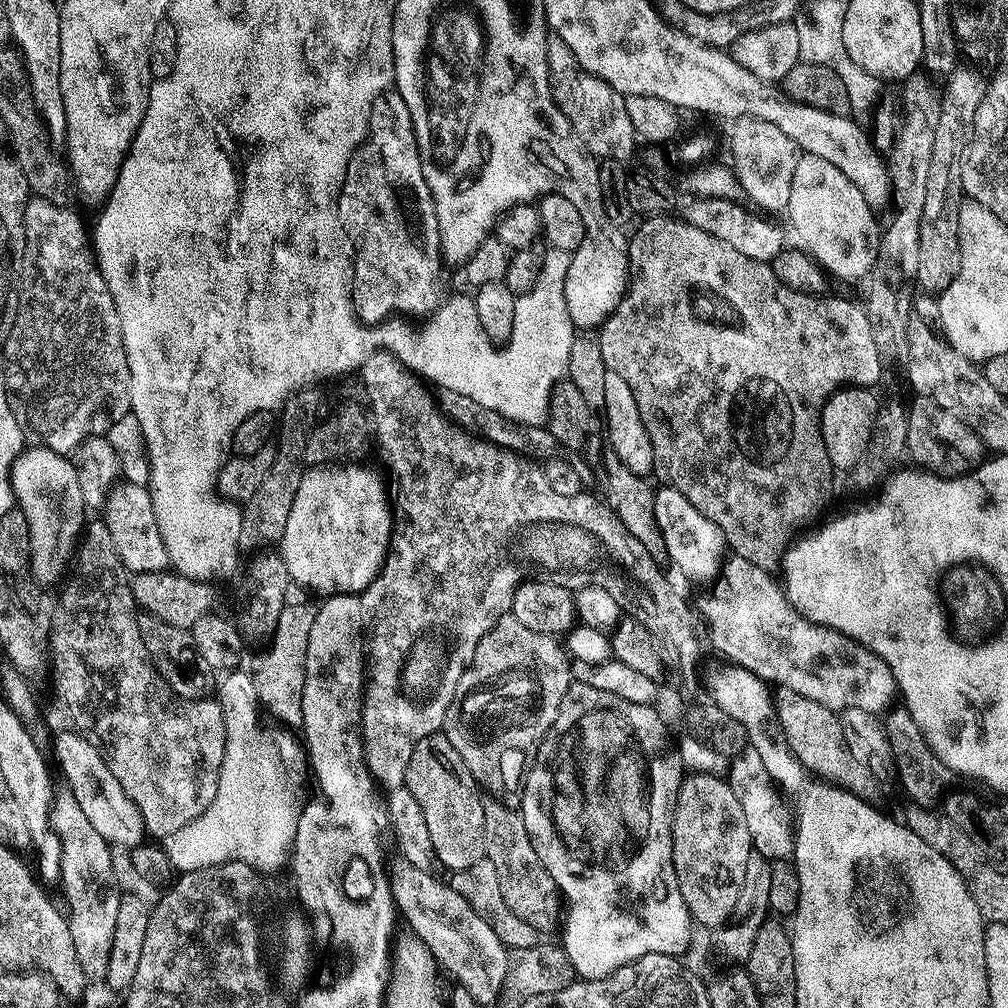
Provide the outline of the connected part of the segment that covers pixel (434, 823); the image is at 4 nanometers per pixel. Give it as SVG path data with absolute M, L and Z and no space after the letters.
M427 736L414 746L404 782L410 794L418 798L418 806L422 806L426 826L430 829L430 842L434 842L434 852L440 859L440 868L448 868L449 873L454 873L466 870L466 866L474 866L474 862L481 860L484 856L482 796L458 750L450 746L445 736Z

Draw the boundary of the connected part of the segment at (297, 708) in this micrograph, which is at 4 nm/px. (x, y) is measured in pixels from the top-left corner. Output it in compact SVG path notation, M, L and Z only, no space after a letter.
M289 603L284 607L277 626L271 635L268 652L262 655L252 672L254 690L259 701L269 708L284 724L299 726L302 722L302 686L305 678L306 644L310 626L316 617L315 605Z

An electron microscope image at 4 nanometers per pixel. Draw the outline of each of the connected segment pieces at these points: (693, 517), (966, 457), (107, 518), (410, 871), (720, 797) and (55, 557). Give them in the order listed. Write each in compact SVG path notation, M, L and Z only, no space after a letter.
M660 486L655 489L652 497L654 506L654 518L660 531L660 537L664 540L664 551L667 559L673 560L680 567L684 576L692 580L715 581L721 573L722 565L726 559L726 545L722 530L706 518L706 514L698 514L678 490L667 486Z
M916 396L913 401L913 404L907 405L906 408L906 415L908 417L907 455L909 457L913 456L917 460L915 463L921 469L932 472L936 476L964 476L981 464L985 459L986 449L984 443L981 442L975 432L970 431L962 422L958 422L958 418L954 418L954 414L950 414L947 410L942 410L942 406L938 406L930 398Z
M119 483L109 495L102 509L104 525L114 538L114 550L118 550L120 561L129 573L163 573L170 559L162 530L158 530L158 518L154 518L152 494L142 484Z
M406 859L391 865L392 898L399 915L407 927L430 950L437 965L456 979L455 983L465 988L482 1006L497 1003L504 979L508 973L508 953L504 943L470 910L470 902L454 890L451 883L439 880L439 875L418 870Z
M692 772L685 775L684 781L680 783L680 789L676 795L676 807L672 818L672 865L676 871L676 878L678 882L678 890L682 892L682 898L688 907L688 913L693 918L697 925L700 924L704 928L716 930L721 926L727 924L729 916L735 908L735 903L739 898L739 890L742 889L743 876L746 874L747 862L754 853L752 840L750 836L750 829L746 826L746 817L742 812L741 803L738 802L737 795L731 790L727 779L721 778L719 775L712 775L710 773Z
M43 446L25 447L24 451L16 457L14 463L12 463L12 494L14 497L15 507L22 510L22 514L26 514L26 520L28 522L28 529L30 530L30 546L32 547L32 562L30 565L31 577L39 582L39 584L45 586L51 586L56 579L64 572L64 567L69 567L70 561L73 559L74 553L78 548L78 541L81 539L82 533L86 527L86 519L84 520L84 512L86 513L86 505L82 498L82 486L78 482L78 474L76 473L75 463L67 455L55 452L49 448Z

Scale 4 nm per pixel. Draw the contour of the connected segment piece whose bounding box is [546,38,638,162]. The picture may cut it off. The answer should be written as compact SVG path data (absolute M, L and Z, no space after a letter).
M549 39L546 58L548 59L548 86L552 89L552 101L556 103L558 110L562 110L573 132L580 137L593 157L628 162L632 151L636 148L634 142L636 143L638 137L633 132L630 126L630 116L624 109L625 97L616 95L611 86L599 80L598 77L583 72L574 54L570 54L570 48L561 40Z

